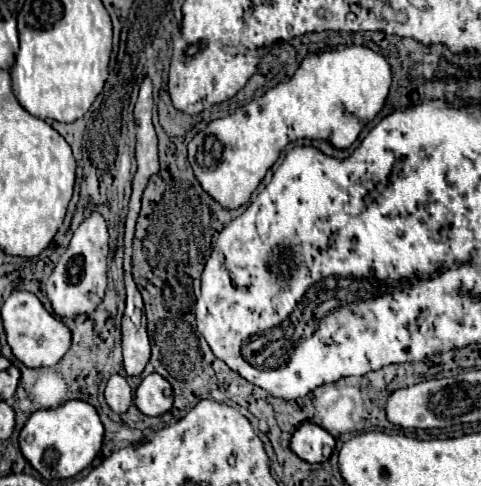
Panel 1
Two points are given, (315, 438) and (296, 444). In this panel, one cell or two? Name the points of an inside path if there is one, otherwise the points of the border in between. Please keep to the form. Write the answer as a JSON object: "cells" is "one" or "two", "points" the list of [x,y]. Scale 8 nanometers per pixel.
{"cells":"one","points":[[308,435]]}

